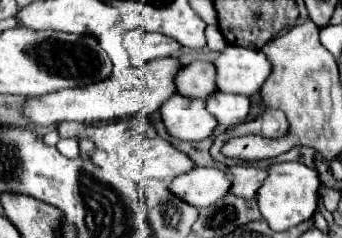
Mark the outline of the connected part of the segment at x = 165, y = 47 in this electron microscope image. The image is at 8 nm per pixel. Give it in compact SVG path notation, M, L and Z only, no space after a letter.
M143 28L131 30L125 36L125 48L131 54L133 66L141 66L155 58L167 58L177 56L181 50L181 44L165 34L153 34Z

